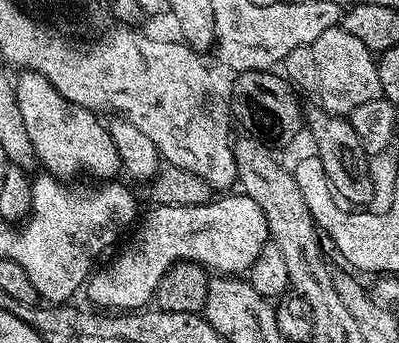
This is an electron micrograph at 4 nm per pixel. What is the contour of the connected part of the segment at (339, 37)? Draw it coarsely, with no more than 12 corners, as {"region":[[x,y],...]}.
{"region":[[342,26],[309,46],[323,111],[382,95],[375,52]]}

